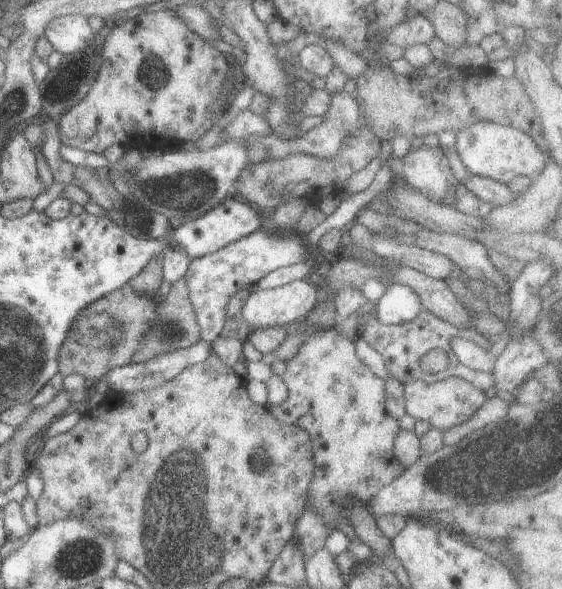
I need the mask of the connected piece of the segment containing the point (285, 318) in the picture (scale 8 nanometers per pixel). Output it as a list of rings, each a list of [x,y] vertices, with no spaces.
[[[307,278],[292,280],[271,289],[257,289],[250,293],[242,305],[240,316],[242,321],[255,329],[262,327],[288,326],[292,322],[302,320],[315,305],[317,288]]]

